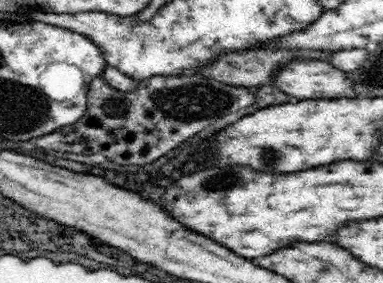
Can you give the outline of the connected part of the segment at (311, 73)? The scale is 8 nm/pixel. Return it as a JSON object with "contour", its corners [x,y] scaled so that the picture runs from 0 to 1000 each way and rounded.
{"contour":[[[762,216],[726,251],[710,300],[789,357],[877,350],[919,307],[919,286],[856,216]]]}

